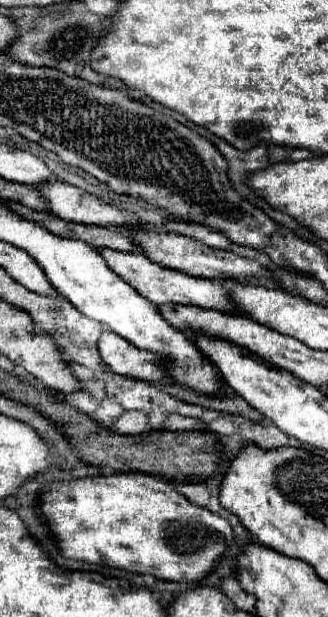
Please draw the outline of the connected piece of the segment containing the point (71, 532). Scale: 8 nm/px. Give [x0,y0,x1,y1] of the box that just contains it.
[38,472,234,582]

